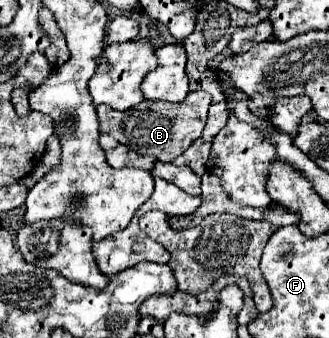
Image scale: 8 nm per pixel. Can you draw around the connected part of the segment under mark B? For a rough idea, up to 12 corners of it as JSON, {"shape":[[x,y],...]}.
{"shape":[[212,97],[97,106],[99,132],[173,162],[203,132]]}

